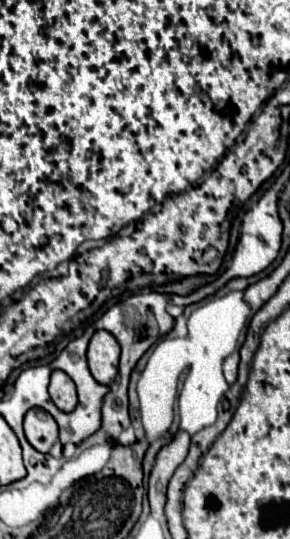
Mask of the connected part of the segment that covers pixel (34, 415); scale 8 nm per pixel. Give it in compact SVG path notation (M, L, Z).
M31 408L27 414L25 414L25 420L23 420L23 426L25 426L25 436L29 440L29 444L39 450L39 452L49 452L53 442L57 440L57 422L53 420L53 416L43 410L43 408Z

